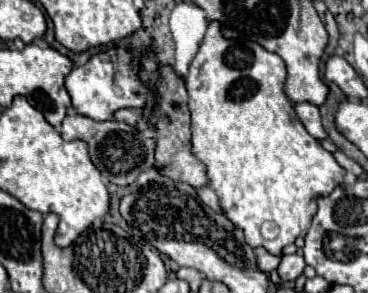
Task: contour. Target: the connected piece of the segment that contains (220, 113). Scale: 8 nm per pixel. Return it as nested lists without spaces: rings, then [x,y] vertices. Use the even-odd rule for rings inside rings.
[[[209,23],[199,53],[189,65],[187,91],[193,131],[193,153],[207,169],[209,187],[217,193],[223,215],[245,233],[247,245],[253,249],[265,247],[273,255],[281,255],[283,247],[295,243],[297,237],[305,237],[313,215],[317,213],[317,197],[329,195],[343,183],[345,169],[335,157],[325,151],[315,137],[303,129],[303,123],[295,117],[293,103],[283,93],[283,81],[287,77],[285,63],[279,55],[263,49],[253,41],[229,41],[221,35],[219,23]],[[269,223],[275,231],[263,235],[263,225]]]

